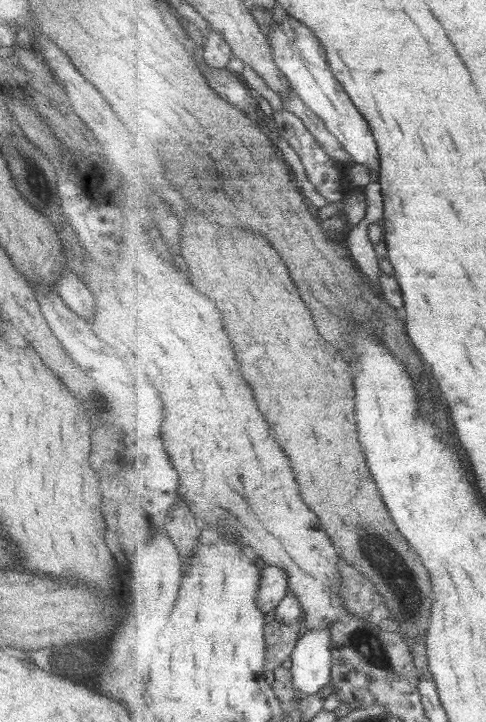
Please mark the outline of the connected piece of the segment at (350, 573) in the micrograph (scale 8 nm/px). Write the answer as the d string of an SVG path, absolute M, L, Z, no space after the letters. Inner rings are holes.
M341 560L339 564L343 574L342 594L347 600L346 607L350 613L387 631L399 628L376 584L355 568L351 568L345 560Z

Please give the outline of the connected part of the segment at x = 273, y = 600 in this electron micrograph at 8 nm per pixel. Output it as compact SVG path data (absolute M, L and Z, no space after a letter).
M262 564L260 569L260 589L257 595L258 607L263 614L276 610L282 600L289 594L289 577L278 566Z

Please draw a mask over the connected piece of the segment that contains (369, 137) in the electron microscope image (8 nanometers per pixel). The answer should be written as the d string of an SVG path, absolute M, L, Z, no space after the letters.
M292 18L289 23L281 21L271 24L268 36L274 46L277 66L289 80L291 90L297 92L305 104L325 121L325 126L333 136L339 139L349 156L357 163L370 170L371 181L380 180L381 163L378 144L369 122L353 106L351 98L345 94L343 86L337 82L335 74L327 64L327 53L323 50L319 38L305 26L305 23Z

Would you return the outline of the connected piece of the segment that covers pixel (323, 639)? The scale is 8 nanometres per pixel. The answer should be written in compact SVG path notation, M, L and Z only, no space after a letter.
M328 630L306 631L292 652L293 684L307 697L320 694L331 682L331 639Z

